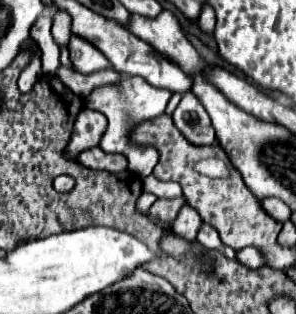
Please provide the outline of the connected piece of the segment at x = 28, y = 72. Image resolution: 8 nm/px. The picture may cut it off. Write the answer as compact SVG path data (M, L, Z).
M35 47L33 61L21 72L17 81L18 88L22 93L28 93L41 77L41 59L39 57L41 57L41 53Z

